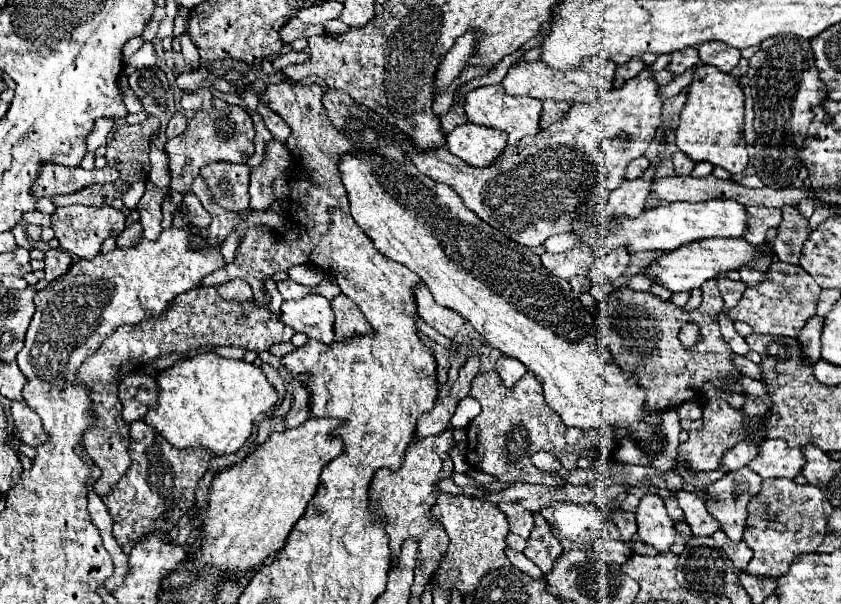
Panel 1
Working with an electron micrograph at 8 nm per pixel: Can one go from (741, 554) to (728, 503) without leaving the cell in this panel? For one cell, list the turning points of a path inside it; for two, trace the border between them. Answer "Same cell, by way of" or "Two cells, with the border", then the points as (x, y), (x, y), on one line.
Two cells, with the border (720, 528), (734, 542), (739, 542), (743, 539)

